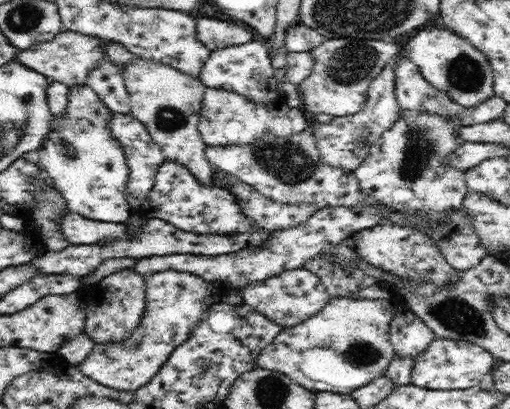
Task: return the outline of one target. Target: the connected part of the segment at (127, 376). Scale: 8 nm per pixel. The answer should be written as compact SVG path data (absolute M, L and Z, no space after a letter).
M173 269L161 271L149 271L143 273L142 285L145 290L145 307L138 324L120 340L96 341L93 347L86 353L80 362L77 362L77 370L83 376L93 380L94 383L104 385L109 389L121 392L132 392L151 381L151 377L161 369L167 361L169 354L188 336L189 330L194 326L203 311L217 300L215 288L201 277L189 273L177 273Z

